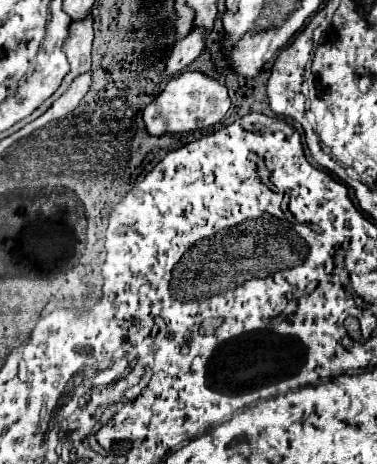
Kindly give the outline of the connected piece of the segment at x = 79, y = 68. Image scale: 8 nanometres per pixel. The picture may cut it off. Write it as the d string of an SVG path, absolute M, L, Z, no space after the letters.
M88 15L84 21L72 21L70 37L64 45L64 51L66 51L66 57L68 57L68 63L70 63L70 73L64 77L58 93L64 93L78 75L90 71L92 37L94 37L92 15Z

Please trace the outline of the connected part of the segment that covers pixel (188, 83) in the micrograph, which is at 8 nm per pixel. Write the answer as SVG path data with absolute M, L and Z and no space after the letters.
M190 71L174 75L164 91L144 109L144 123L150 135L164 135L176 131L192 131L218 123L230 109L230 97L224 83L204 75L202 71Z

